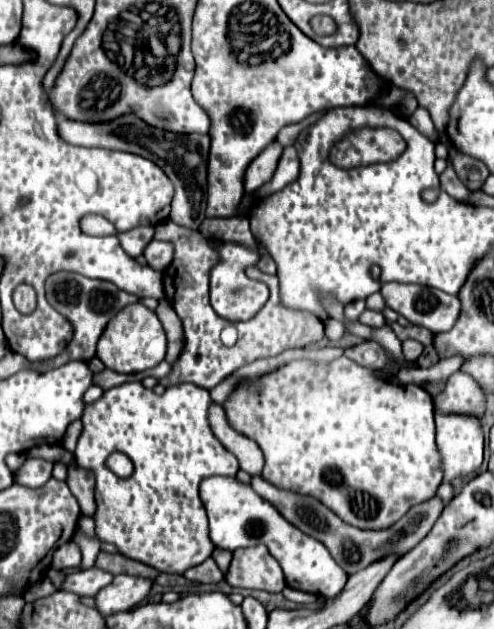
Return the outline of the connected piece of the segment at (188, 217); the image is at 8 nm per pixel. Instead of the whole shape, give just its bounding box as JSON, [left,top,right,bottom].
[57,112,209,226]

